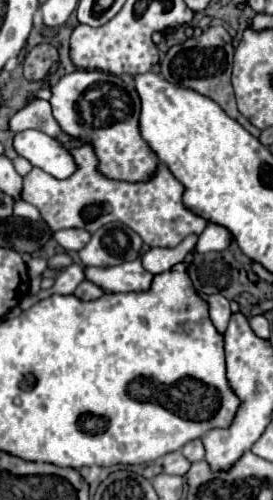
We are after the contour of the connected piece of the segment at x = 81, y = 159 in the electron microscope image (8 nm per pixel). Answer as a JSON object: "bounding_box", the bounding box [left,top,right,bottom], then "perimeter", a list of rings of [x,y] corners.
{"bounding_box":[22,144,206,248],"perimeter":[[[90,144],[68,148],[74,158],[76,170],[72,176],[58,180],[40,168],[32,168],[24,176],[22,200],[36,206],[42,214],[42,219],[54,230],[62,228],[84,228],[88,232],[96,232],[98,228],[110,222],[122,222],[132,228],[146,246],[160,248],[176,248],[186,236],[200,234],[206,228],[206,220],[192,214],[184,204],[184,186],[174,178],[174,174],[162,164],[156,178],[146,184],[128,184],[104,178],[96,170],[96,154]]]}

